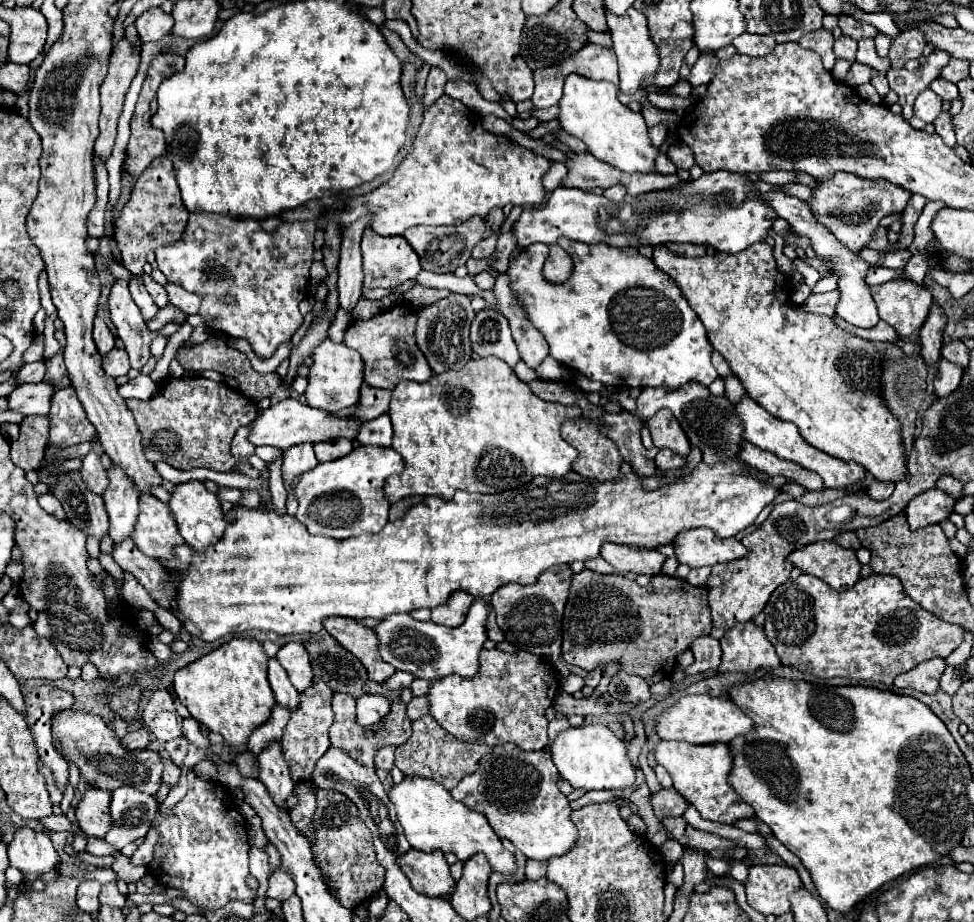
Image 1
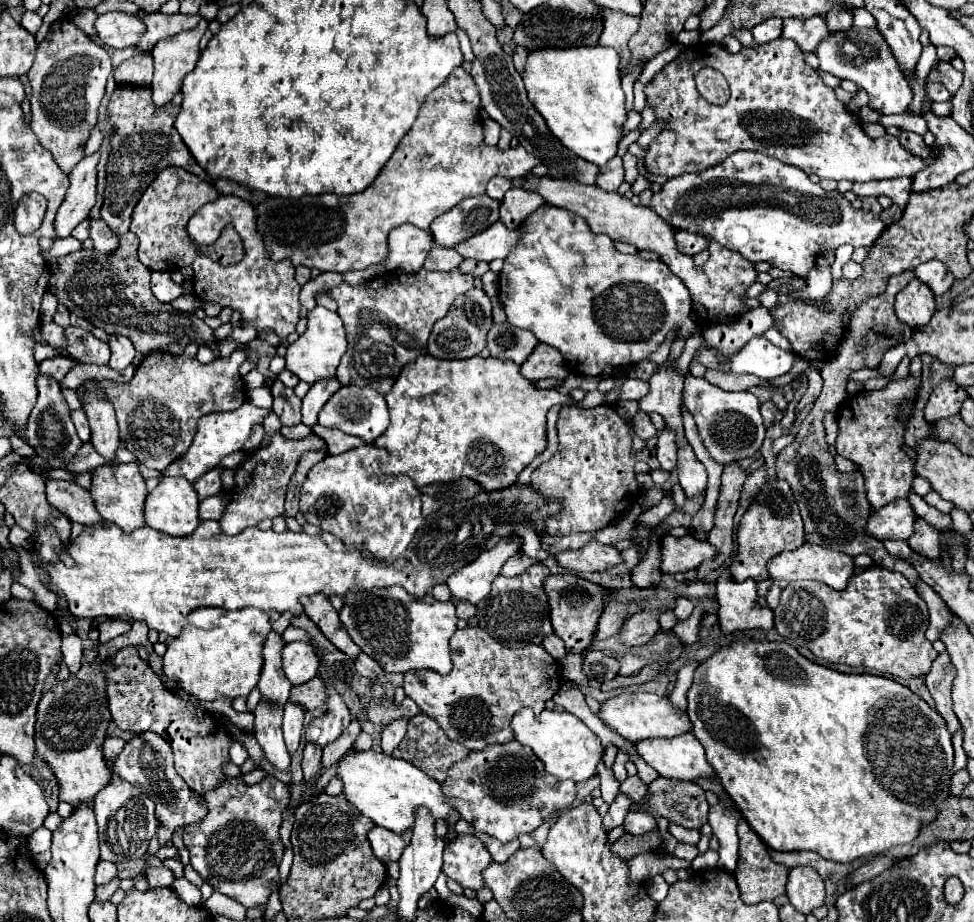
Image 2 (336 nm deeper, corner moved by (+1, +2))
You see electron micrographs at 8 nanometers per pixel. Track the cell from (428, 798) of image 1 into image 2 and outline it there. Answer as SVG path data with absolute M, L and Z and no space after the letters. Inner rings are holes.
M354 751L338 763L338 775L344 781L344 795L348 797L348 801L378 827L394 833L412 829L416 811L420 807L426 807L434 821L446 821L454 811L454 807L444 797L440 783L404 759L394 759L390 755L374 751Z

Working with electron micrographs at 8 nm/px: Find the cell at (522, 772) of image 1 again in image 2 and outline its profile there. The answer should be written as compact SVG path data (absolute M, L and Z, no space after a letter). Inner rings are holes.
M518 741L504 745L494 743L482 751L470 751L464 761L450 767L442 791L462 819L466 819L476 831L488 833L502 843L532 833L558 811L570 807L576 799L574 781L560 781L546 773L544 763L534 751Z

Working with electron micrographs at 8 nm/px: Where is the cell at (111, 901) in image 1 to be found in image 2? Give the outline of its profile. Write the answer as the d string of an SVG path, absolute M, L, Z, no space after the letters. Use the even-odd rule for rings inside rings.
M100 861L98 867L96 867L96 885L106 885L106 883L110 883L116 875L118 875L118 869L116 869L114 863Z

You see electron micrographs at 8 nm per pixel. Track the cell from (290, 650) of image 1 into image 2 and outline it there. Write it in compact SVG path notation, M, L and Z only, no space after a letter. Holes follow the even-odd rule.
M306 641L286 643L282 649L282 667L292 685L302 685L318 675L318 655Z

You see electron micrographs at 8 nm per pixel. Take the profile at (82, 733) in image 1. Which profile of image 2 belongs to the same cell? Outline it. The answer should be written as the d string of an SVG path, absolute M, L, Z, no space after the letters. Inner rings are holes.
M142 733L130 739L124 747L124 751L112 761L112 771L120 779L128 781L134 787L140 787L142 793L146 793L152 801L156 801L156 819L162 827L178 829L190 823L198 823L206 813L208 807L202 799L202 795L194 793L184 779L176 773L172 763L172 749L170 745L156 733Z

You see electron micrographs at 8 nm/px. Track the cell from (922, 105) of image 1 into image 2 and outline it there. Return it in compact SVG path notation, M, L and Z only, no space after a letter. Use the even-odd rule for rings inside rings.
M852 27L848 31L842 31L840 35L830 35L824 43L820 43L820 49L816 51L816 55L820 59L820 71L832 73L840 79L854 81L860 89L864 89L870 95L870 105L882 115L908 111L914 97L912 87L904 77L900 65L896 63L880 31Z

